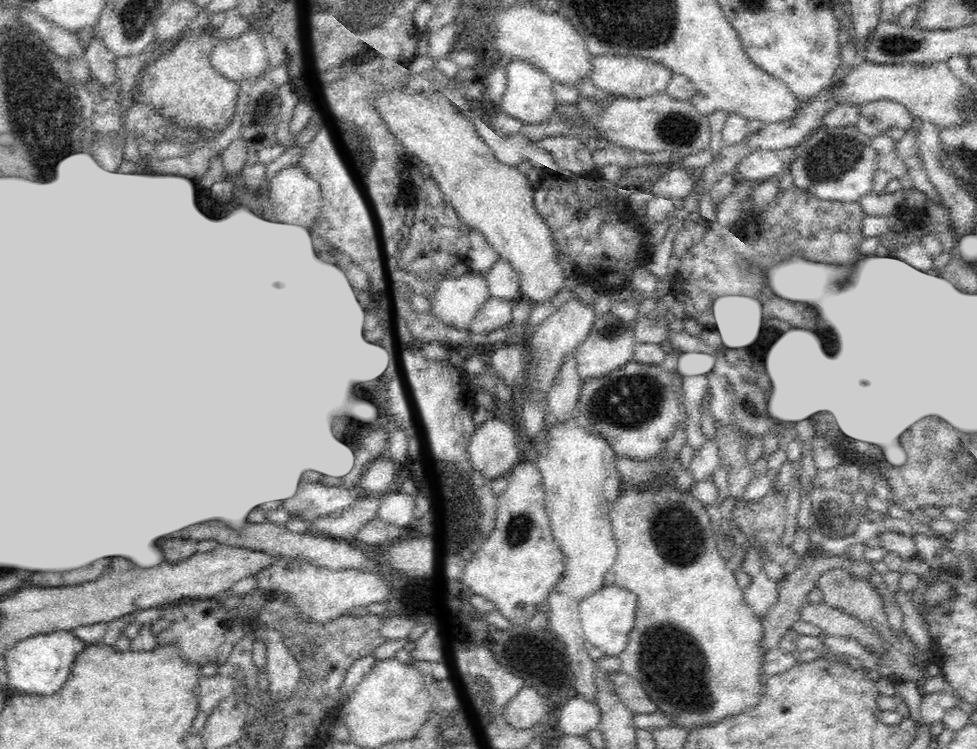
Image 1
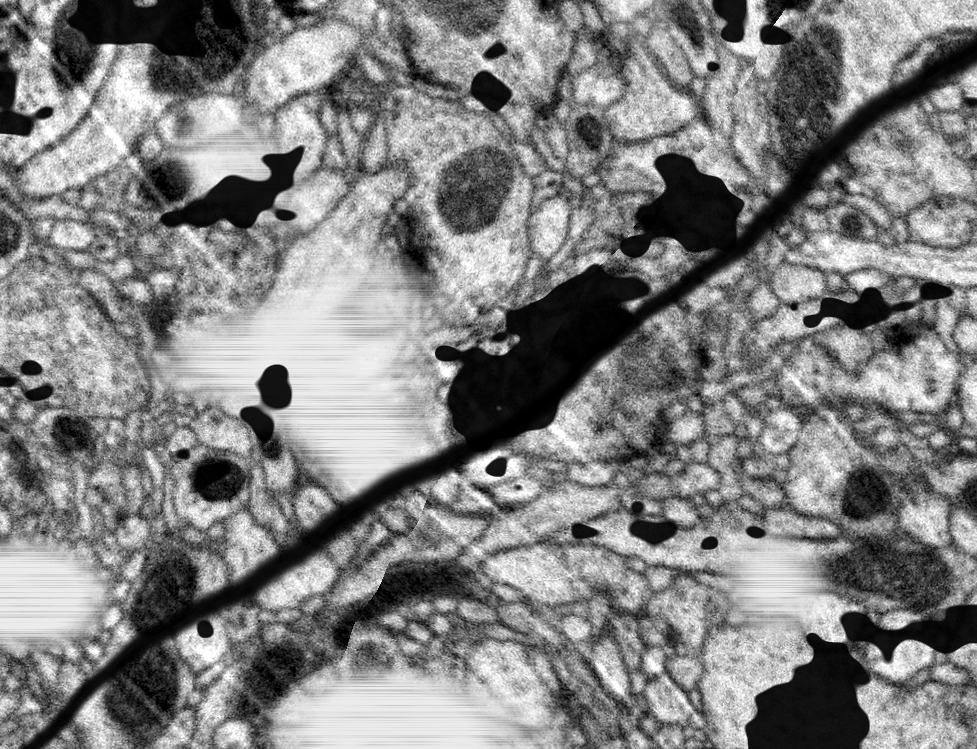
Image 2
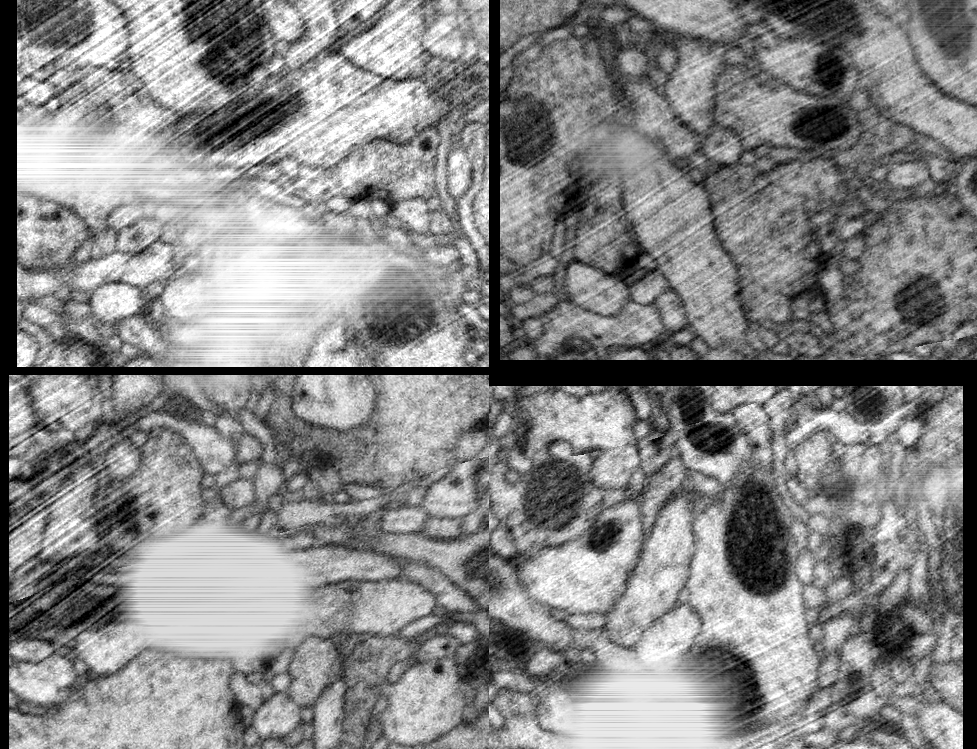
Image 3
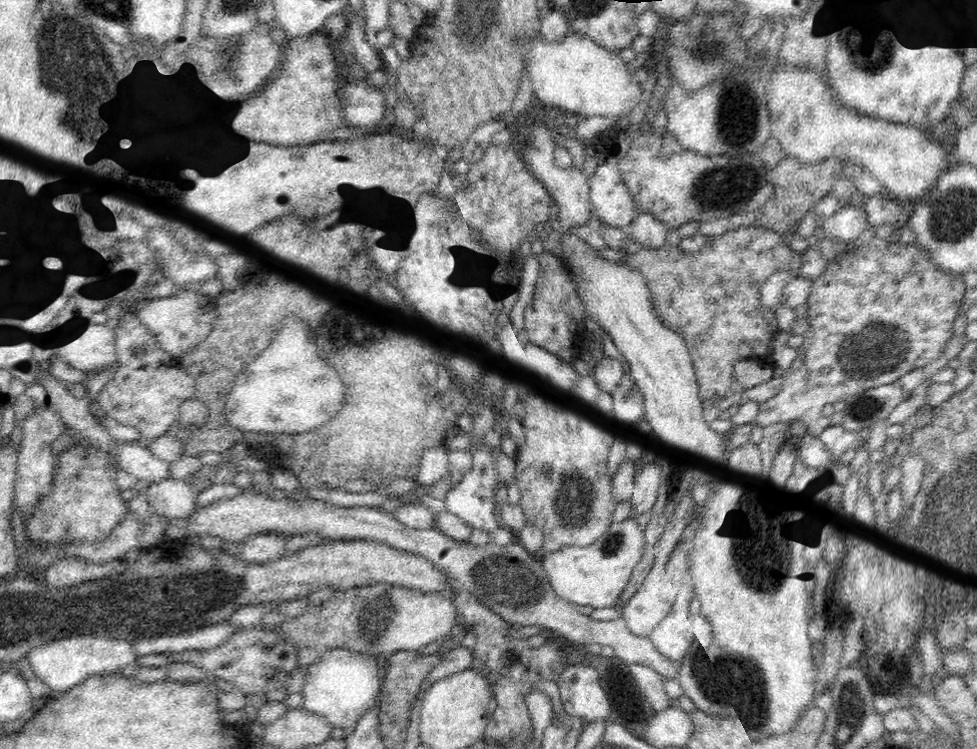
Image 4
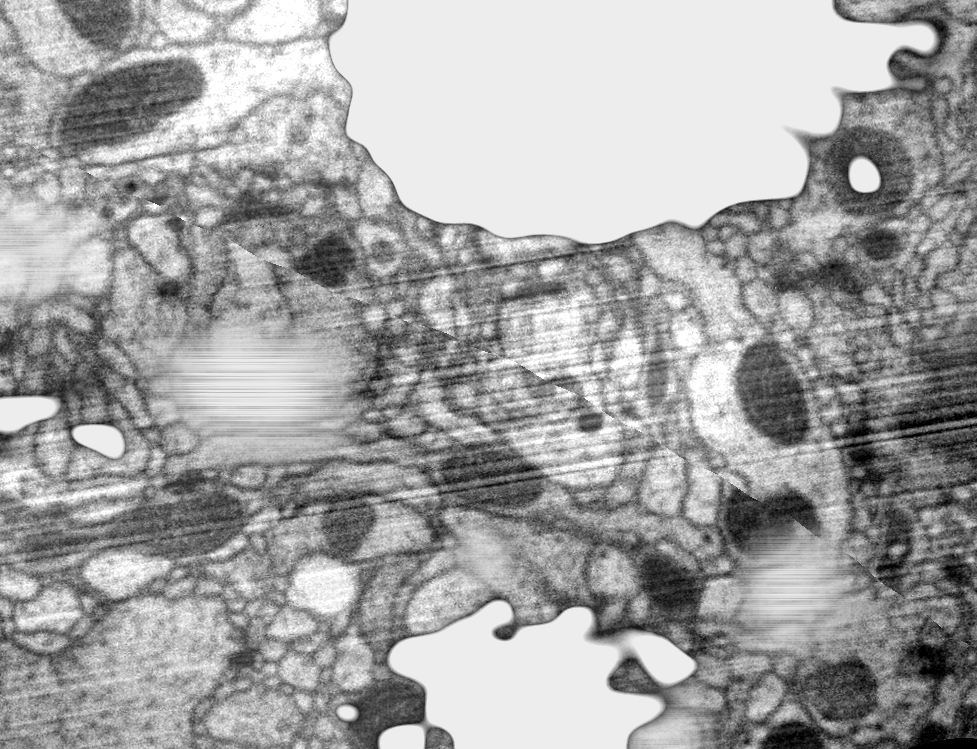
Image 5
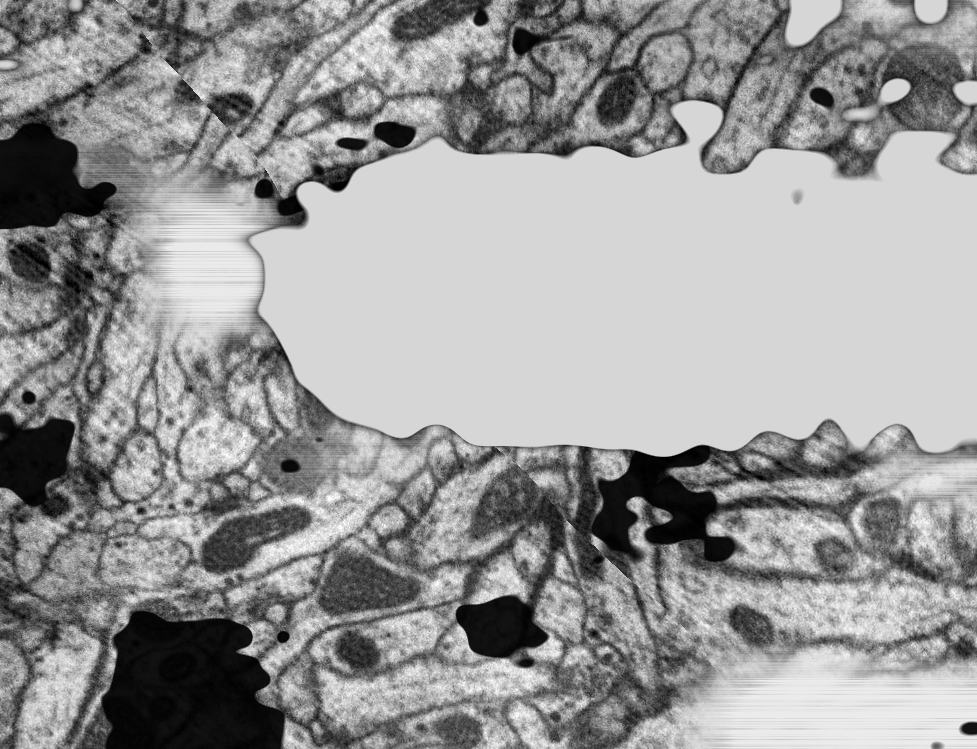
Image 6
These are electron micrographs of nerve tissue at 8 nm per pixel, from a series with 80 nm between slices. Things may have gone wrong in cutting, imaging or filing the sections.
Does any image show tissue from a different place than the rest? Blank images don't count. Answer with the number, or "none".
6

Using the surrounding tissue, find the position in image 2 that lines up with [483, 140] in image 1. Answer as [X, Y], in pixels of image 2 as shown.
[328, 210]

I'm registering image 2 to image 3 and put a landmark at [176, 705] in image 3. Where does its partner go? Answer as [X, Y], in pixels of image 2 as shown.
[765, 678]

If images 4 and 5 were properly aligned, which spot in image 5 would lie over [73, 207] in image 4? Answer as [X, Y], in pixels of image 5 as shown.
[83, 155]

